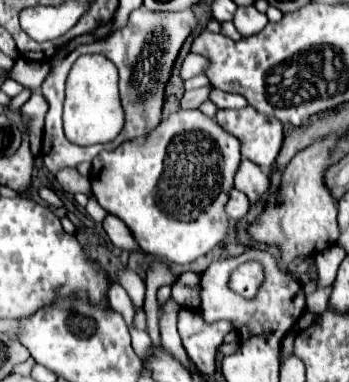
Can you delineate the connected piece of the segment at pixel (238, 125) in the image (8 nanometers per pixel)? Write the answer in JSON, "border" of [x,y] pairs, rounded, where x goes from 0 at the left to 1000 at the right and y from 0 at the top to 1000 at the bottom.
{"border":[[[725,280],[628,285],[616,317],[691,369],[691,411],[777,448],[811,380],[811,327],[788,306],[742,301]]]}

